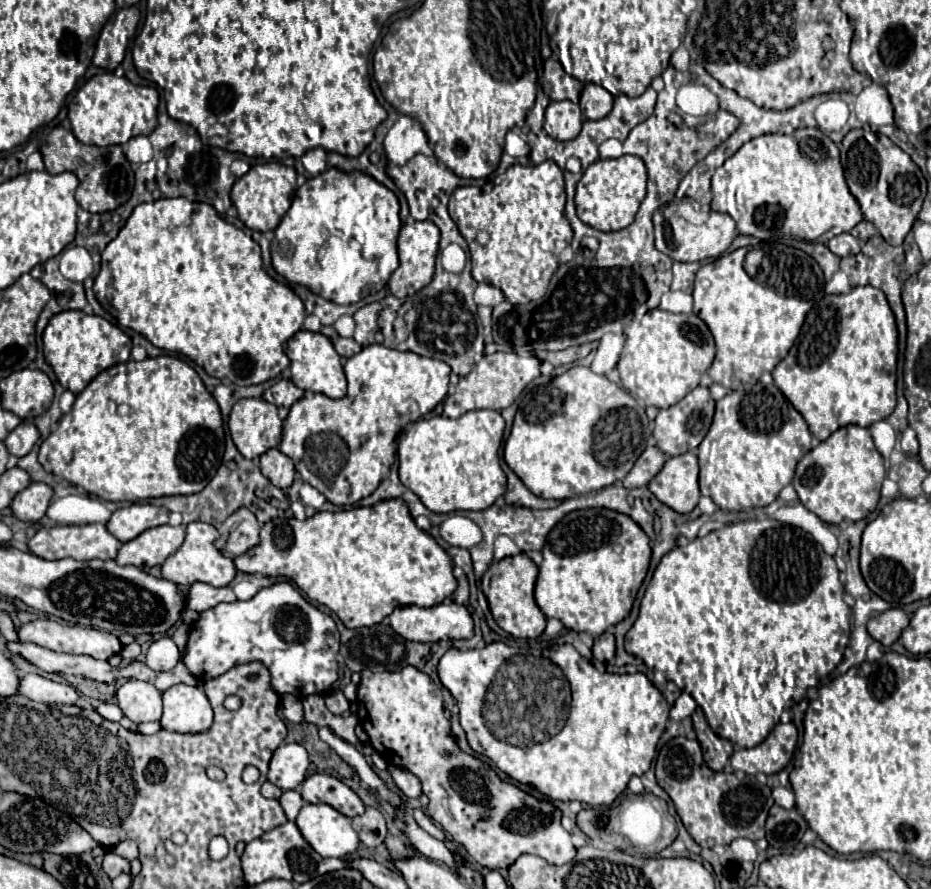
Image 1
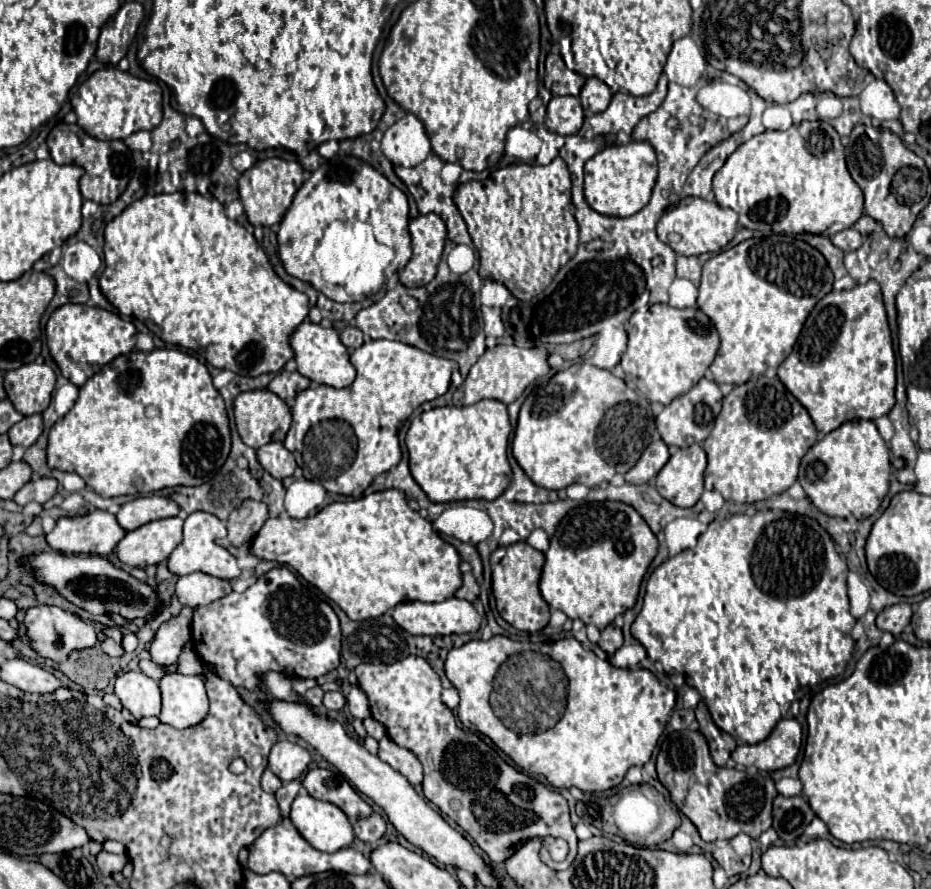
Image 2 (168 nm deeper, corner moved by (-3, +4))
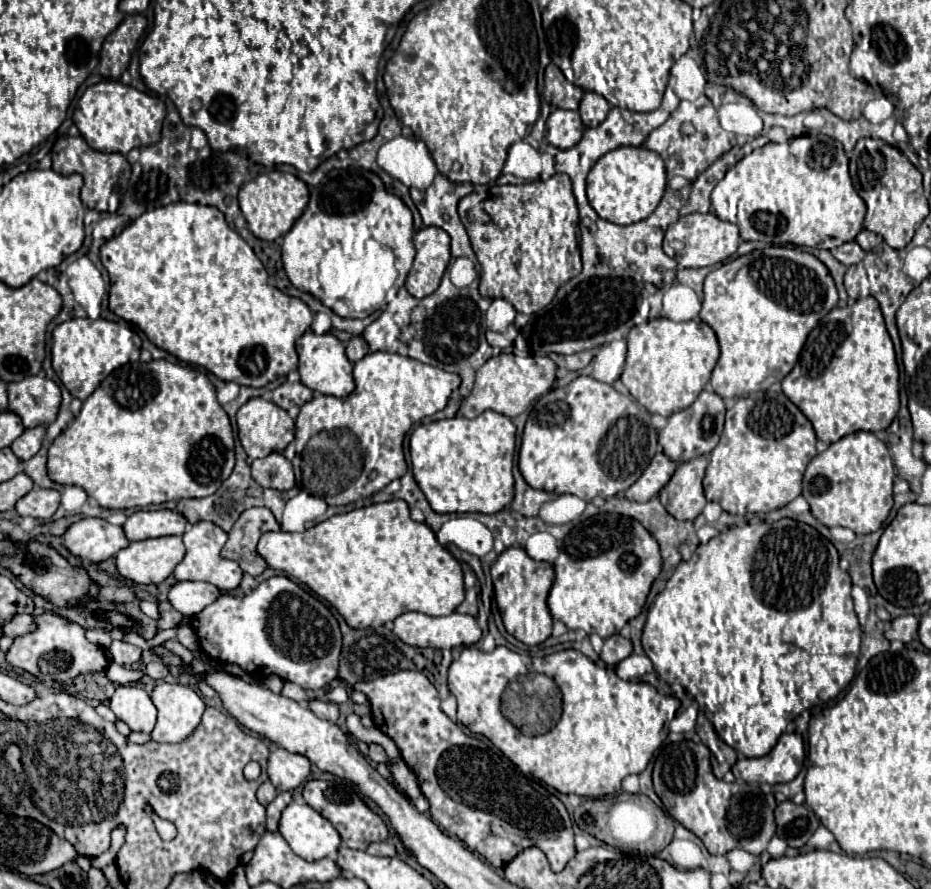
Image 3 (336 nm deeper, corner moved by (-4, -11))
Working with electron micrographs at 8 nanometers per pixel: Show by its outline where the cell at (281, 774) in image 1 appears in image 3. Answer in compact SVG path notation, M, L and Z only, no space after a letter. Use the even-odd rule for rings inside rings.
M278 747L270 753L268 777L278 791L292 791L302 783L306 783L310 775L308 767L310 767L310 761L304 755L294 755Z

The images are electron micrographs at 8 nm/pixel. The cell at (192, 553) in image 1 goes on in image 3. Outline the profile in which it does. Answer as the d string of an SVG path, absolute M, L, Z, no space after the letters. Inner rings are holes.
M214 523L192 525L192 529L184 533L186 557L174 569L176 581L206 581L216 585L220 591L234 591L242 581L242 569L238 567L238 563L220 557L224 543L226 543L226 533L220 527L214 527Z

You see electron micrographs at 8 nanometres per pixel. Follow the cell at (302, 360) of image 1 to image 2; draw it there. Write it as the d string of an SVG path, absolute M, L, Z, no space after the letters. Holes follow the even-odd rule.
M303 320L295 328L295 332L291 334L291 348L295 352L297 370L303 376L307 376L309 380L313 380L317 384L327 384L327 386L333 386L333 388L347 388L349 384L353 384L353 380L355 380L355 368L349 362L349 352L341 344L339 334L337 334L335 328Z

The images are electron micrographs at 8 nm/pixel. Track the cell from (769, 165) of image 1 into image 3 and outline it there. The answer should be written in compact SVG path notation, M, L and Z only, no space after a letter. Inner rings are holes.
M808 133L790 139L788 143L768 143L742 157L714 187L712 209L720 219L736 223L744 241L764 241L770 245L792 243L822 249L836 249L842 243L854 241L862 229L866 213L866 205L850 183L848 157L842 149L842 143L822 133Z

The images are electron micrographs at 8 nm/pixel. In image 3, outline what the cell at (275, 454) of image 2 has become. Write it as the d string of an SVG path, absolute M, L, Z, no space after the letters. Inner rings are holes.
M270 453L264 459L256 459L252 463L252 477L270 489L288 491L294 487L294 471L290 461L282 453Z

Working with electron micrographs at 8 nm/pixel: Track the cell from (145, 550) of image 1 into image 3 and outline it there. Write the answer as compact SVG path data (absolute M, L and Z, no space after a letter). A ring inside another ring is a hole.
M158 537L134 541L116 555L118 573L134 583L158 585L184 559L182 537Z

